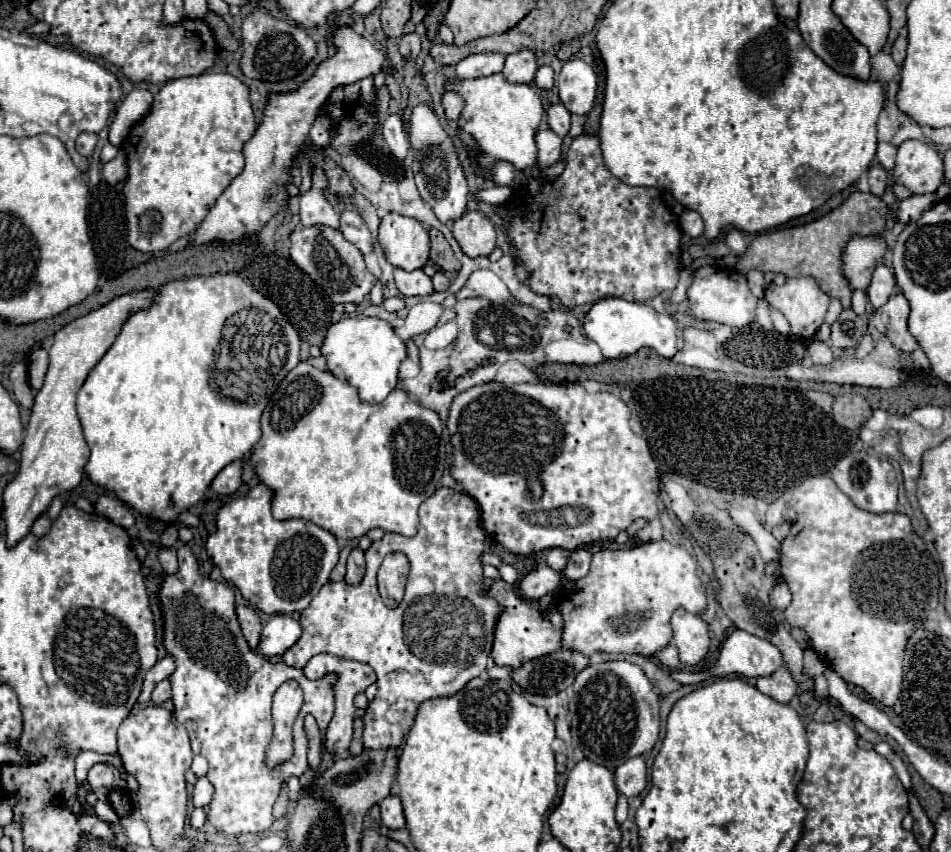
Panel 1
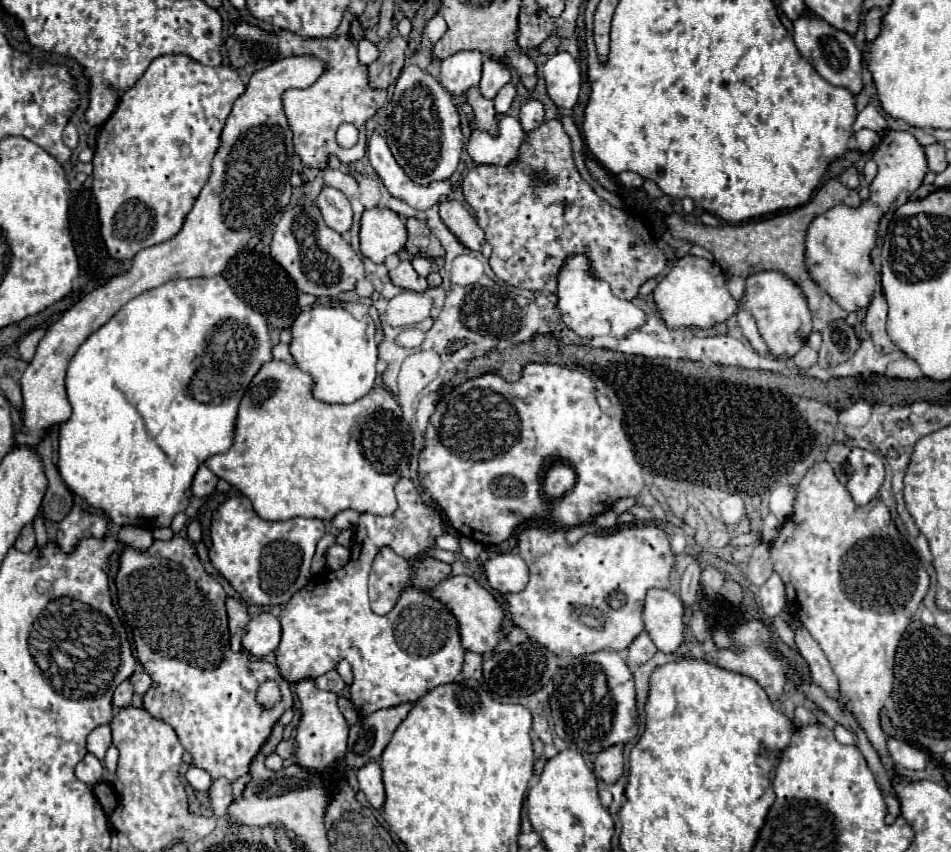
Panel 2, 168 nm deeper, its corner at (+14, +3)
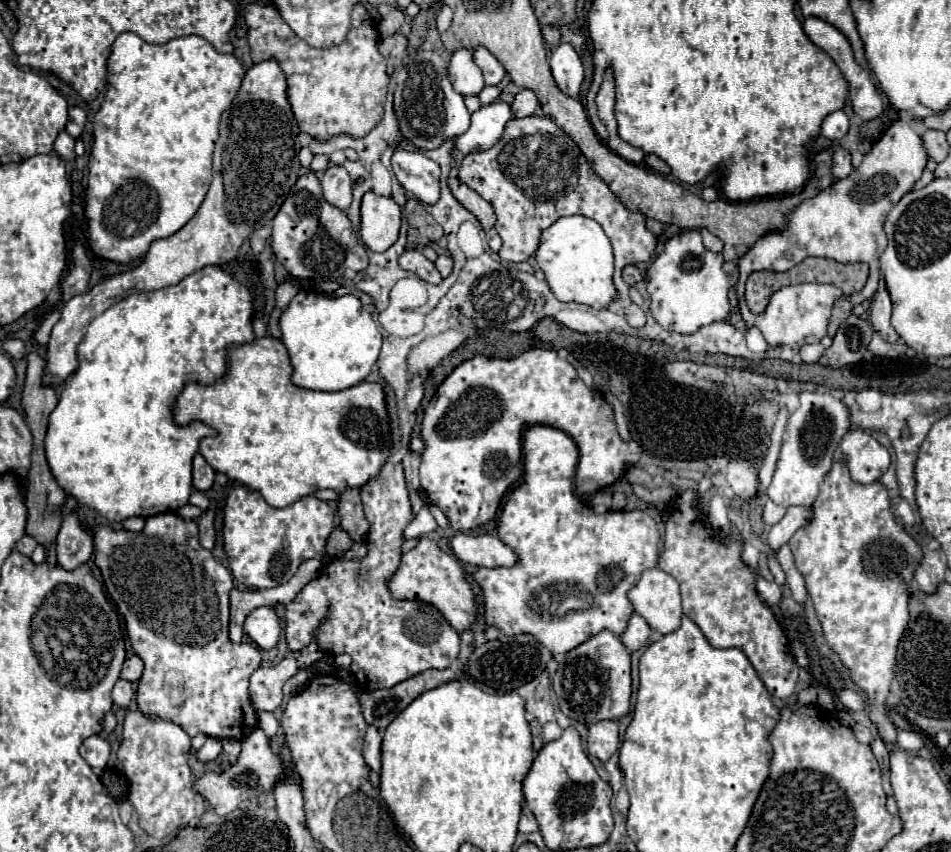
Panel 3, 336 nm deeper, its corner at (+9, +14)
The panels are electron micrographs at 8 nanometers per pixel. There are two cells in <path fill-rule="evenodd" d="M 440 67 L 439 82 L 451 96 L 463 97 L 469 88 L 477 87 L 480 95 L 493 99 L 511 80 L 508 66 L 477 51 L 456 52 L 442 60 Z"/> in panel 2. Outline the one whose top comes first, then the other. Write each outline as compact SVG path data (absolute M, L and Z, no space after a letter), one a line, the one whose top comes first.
M461 51L439 64L439 82L451 96L465 96L469 88L477 87L481 79L483 57L477 51Z
M490 55L483 57L481 79L477 88L480 95L493 99L504 85L510 83L511 70L501 62L494 60Z

